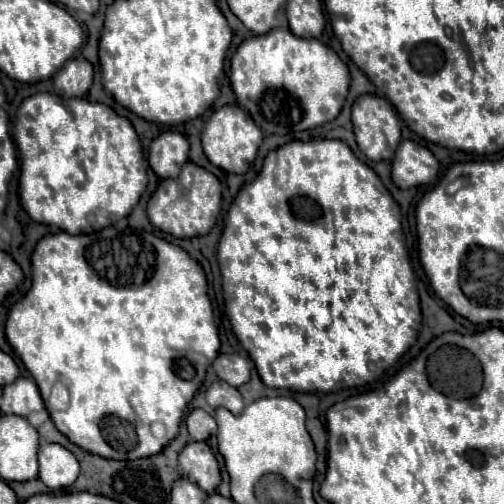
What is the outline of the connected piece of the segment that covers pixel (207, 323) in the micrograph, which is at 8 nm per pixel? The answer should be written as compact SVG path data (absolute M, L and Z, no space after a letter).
M107 227L103 231L89 233L89 235L69 235L65 231L59 231L55 235L43 237L33 251L31 273L33 273L33 285L27 291L27 295L11 309L7 323L5 323L5 337L9 345L13 347L15 355L23 361L23 365L35 379L55 427L71 443L103 459L135 461L135 459L161 453L179 433L181 417L189 401L193 399L195 391L201 387L207 375L209 363L217 357L220 350L219 333L213 321L213 309L211 309L211 301L207 295L207 279L205 279L201 265L195 259L191 259L181 247L161 237L155 237L153 233L135 231L129 227L127 229Z

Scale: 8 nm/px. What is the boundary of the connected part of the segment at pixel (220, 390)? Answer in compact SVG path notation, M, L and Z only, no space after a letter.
M215 381L209 389L207 389L207 403L217 409L217 407L225 407L229 409L231 413L241 413L245 403L243 403L243 397L241 393L231 387L229 383L225 381Z

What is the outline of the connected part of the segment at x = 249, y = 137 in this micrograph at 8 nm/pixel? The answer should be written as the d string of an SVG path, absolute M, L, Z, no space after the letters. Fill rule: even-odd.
M225 105L211 113L201 133L201 143L211 165L227 173L247 173L253 161L257 159L257 149L263 141L263 131L251 121L251 115L239 105Z

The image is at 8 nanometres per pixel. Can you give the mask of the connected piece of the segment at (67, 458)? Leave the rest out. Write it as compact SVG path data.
M47 443L39 447L39 479L49 489L65 489L79 477L79 463L71 451L61 445Z

